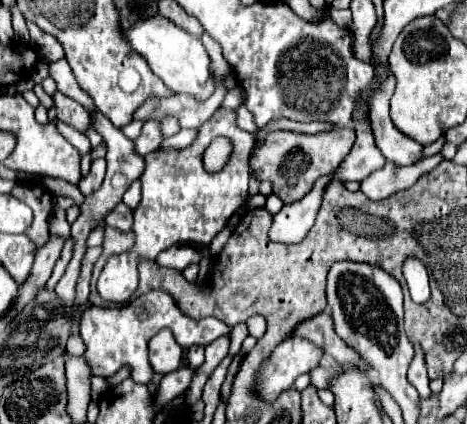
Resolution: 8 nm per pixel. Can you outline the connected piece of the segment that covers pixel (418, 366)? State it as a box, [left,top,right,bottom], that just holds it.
[407,345,431,399]

